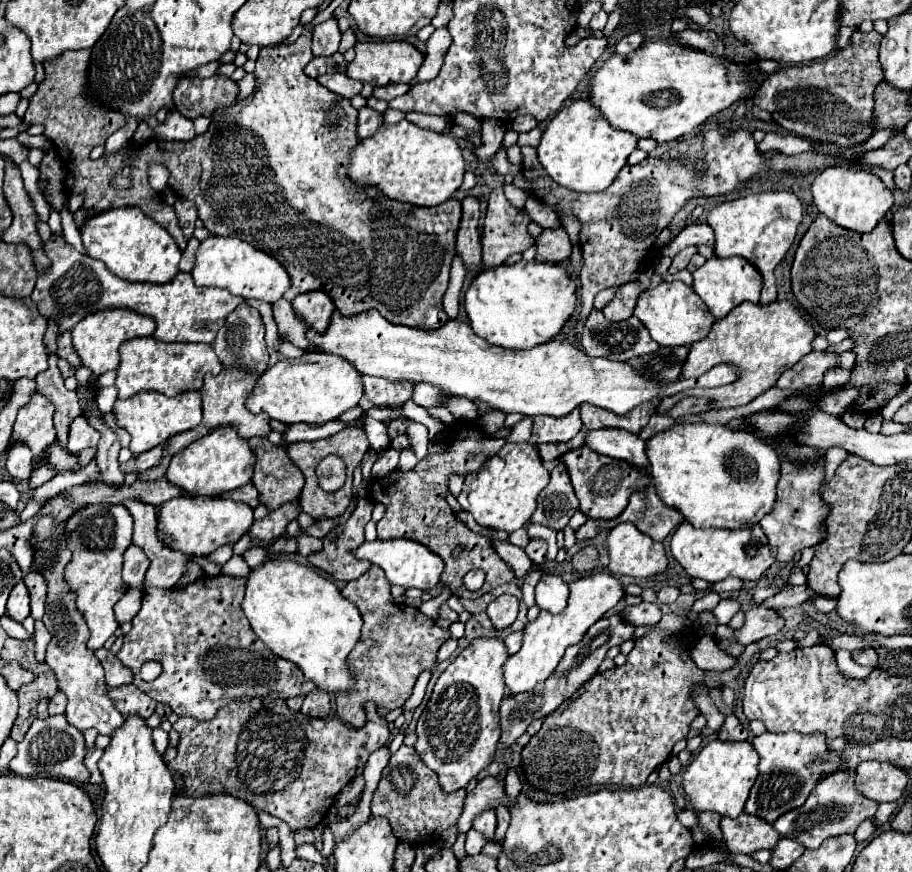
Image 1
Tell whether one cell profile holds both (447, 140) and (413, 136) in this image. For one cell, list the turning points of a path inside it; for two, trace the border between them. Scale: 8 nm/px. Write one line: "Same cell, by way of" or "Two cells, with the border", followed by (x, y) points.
Same cell, by way of (430, 136)

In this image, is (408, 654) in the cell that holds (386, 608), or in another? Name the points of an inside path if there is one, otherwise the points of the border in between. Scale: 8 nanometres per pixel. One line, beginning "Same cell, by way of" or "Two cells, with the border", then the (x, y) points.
Same cell, by way of (401, 648)

